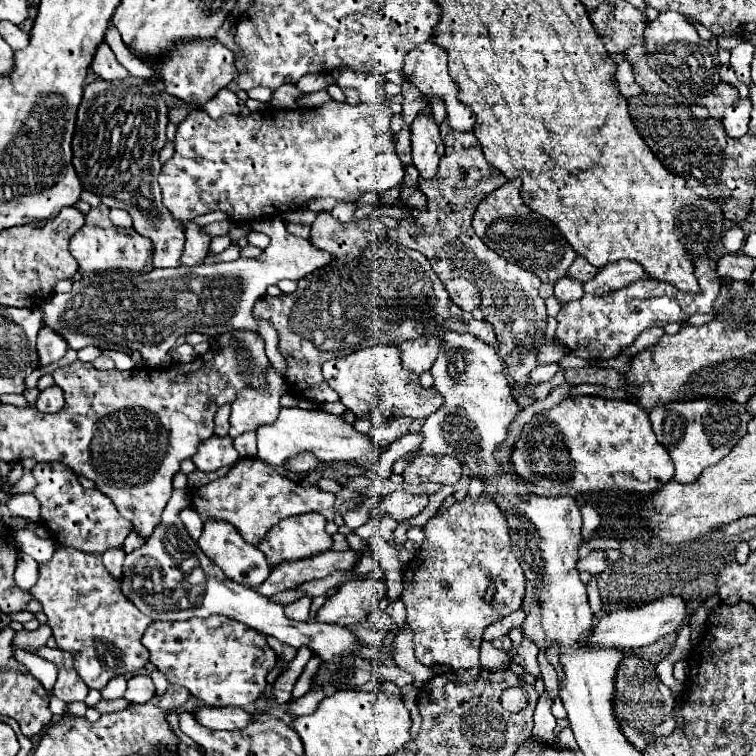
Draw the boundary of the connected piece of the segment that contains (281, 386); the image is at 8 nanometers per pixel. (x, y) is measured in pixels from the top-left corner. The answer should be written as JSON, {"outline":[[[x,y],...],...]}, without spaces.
{"outline":[[[267,364],[263,376],[267,380],[267,390],[247,386],[237,392],[231,412],[231,438],[237,438],[243,432],[253,432],[253,426],[257,426],[257,422],[273,422],[277,416],[277,410],[281,406],[279,398],[283,392],[287,392],[285,380],[275,372],[271,364]]]}

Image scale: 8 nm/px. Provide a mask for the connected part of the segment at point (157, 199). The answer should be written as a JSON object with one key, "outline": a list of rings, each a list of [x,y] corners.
{"outline":[[[157,70],[151,80],[129,76],[121,82],[105,82],[101,78],[89,82],[77,112],[73,166],[85,190],[97,194],[105,206],[131,214],[133,230],[153,242],[153,266],[175,268],[185,244],[185,228],[165,210],[157,184],[157,174],[161,172],[159,150],[167,140],[167,106],[159,96],[161,90]]]}

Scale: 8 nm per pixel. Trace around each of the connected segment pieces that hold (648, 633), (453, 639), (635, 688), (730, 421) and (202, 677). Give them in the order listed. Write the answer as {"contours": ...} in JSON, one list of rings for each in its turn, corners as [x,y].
{"contours":[[[[663,596],[655,602],[643,604],[639,608],[623,608],[623,610],[605,614],[593,630],[593,642],[597,642],[597,646],[617,646],[619,650],[643,648],[661,636],[677,632],[677,628],[683,626],[685,616],[687,616],[687,608],[685,608],[683,598]]],[[[483,492],[479,498],[463,498],[443,508],[425,526],[421,550],[405,564],[401,600],[407,608],[407,622],[415,632],[415,658],[425,666],[449,664],[451,668],[479,668],[479,646],[483,630],[497,618],[521,608],[525,576],[511,552],[511,538],[505,512]]],[[[639,656],[623,658],[621,670],[617,672],[617,702],[615,702],[615,714],[621,724],[623,734],[629,738],[629,742],[637,750],[645,750],[649,742],[657,740],[659,736],[669,736],[675,728],[675,722],[671,720],[671,710],[675,708],[675,696],[673,692],[657,678],[655,664],[645,664]]],[[[705,398],[705,400],[691,400],[691,402],[669,402],[669,406],[661,406],[661,410],[655,410],[649,414],[653,430],[657,434],[657,440],[669,450],[673,462],[675,462],[675,480],[679,484],[691,484],[695,478],[707,468],[717,464],[729,450],[739,442],[739,438],[745,436],[747,422],[753,418],[745,406],[737,402],[729,402],[725,398]]],[[[213,614],[213,618],[193,618],[185,622],[153,622],[143,634],[143,646],[151,652],[151,664],[165,674],[167,682],[185,686],[193,696],[203,700],[209,706],[249,706],[253,704],[267,688],[267,674],[275,668],[277,656],[265,642],[265,636],[257,630]]]]}

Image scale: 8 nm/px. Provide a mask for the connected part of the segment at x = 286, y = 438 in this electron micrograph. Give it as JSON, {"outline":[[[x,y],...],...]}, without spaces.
{"outline":[[[283,408],[273,424],[261,424],[257,430],[257,458],[279,466],[285,464],[289,458],[311,452],[321,462],[355,462],[367,466],[369,462],[377,460],[381,454],[375,448],[373,440],[361,432],[357,432],[351,424],[343,422],[339,416],[327,414],[323,410],[301,410],[301,408]]]}

